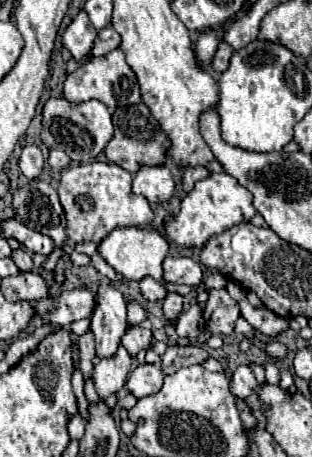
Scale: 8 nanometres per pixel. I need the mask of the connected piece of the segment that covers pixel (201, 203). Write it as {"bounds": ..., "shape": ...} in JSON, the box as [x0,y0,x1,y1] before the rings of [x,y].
{"bounds":[164,172,256,248],"shape":[[[212,172],[208,178],[196,182],[194,190],[182,200],[180,214],[174,218],[174,222],[168,222],[164,230],[180,248],[202,248],[210,236],[222,234],[240,222],[250,222],[252,216],[256,216],[256,208],[252,204],[250,192],[242,188],[238,180],[234,180],[230,174]]]}

